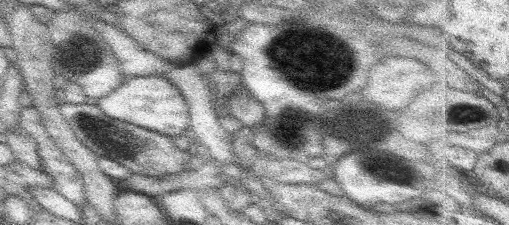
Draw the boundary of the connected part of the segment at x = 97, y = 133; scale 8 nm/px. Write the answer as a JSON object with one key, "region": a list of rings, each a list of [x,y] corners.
{"region":[[[65,102],[60,105],[60,109],[64,119],[84,145],[98,157],[110,157],[126,165],[132,174],[162,178],[180,174],[182,170],[192,170],[191,164],[194,161],[192,155],[189,151],[180,150],[174,143],[174,138],[107,116],[98,103],[90,105],[86,102],[81,104]]]}

